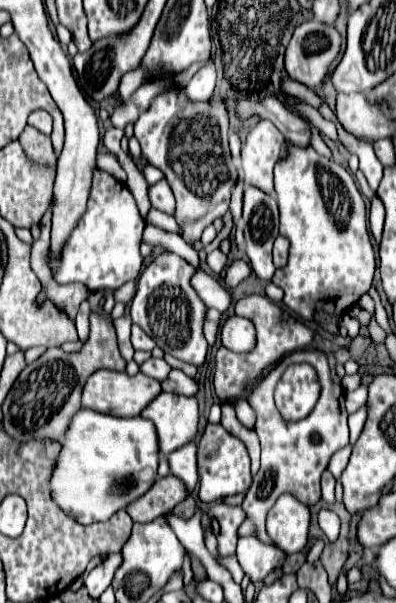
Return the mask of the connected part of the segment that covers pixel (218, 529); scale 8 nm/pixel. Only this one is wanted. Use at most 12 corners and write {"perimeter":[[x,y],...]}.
{"perimeter":[[217,502],[209,510],[219,554],[235,554],[245,518],[239,506]]}

